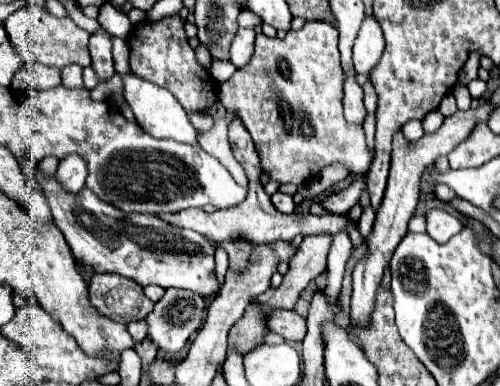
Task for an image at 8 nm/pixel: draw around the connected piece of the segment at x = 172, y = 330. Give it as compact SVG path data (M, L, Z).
M175 288L165 290L165 296L155 304L153 312L145 318L147 340L155 342L157 348L165 354L177 354L187 344L189 336L201 328L205 308L207 308L205 300L191 290L175 290Z

